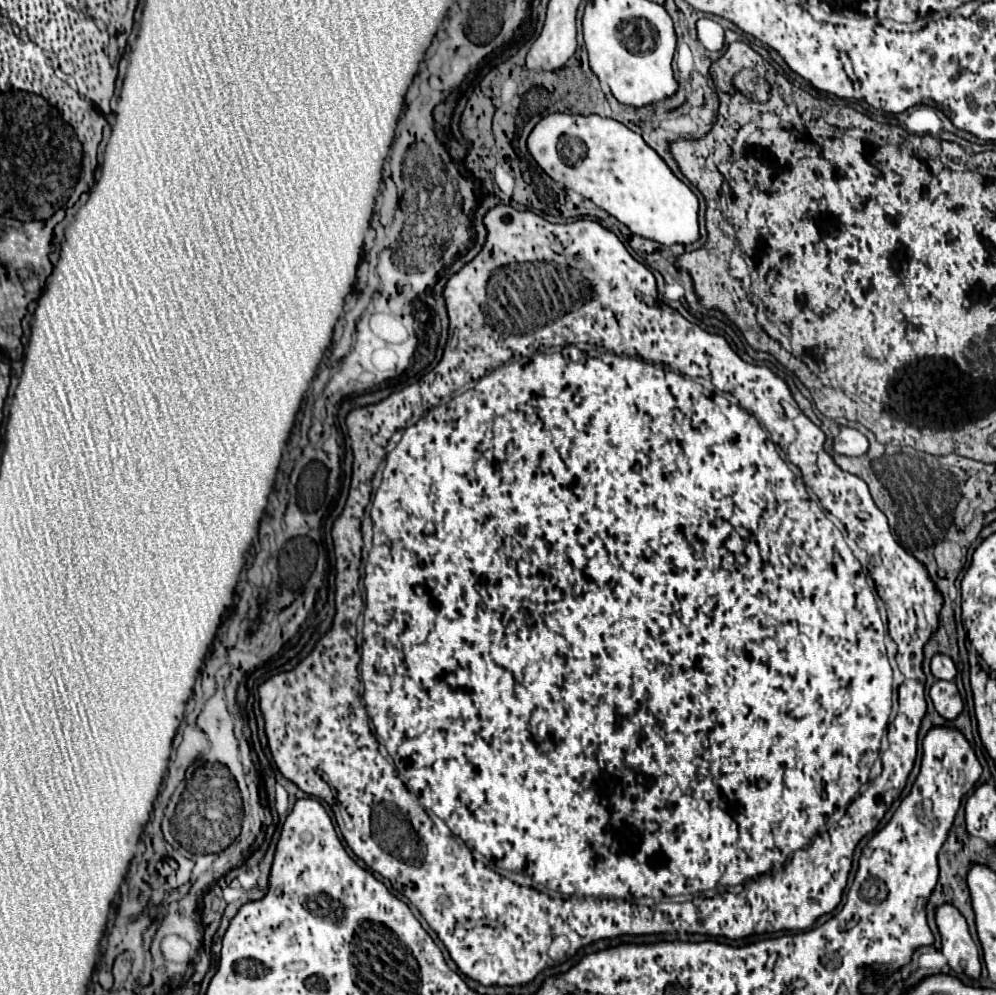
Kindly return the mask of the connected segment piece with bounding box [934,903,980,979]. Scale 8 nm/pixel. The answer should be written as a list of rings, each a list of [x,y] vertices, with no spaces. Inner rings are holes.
[[[938,907],[936,915],[936,925],[940,931],[940,941],[942,941],[942,953],[948,959],[948,965],[960,973],[964,971],[968,977],[978,979],[980,975],[980,959],[978,959],[978,949],[968,933],[966,919],[958,915],[956,907]]]

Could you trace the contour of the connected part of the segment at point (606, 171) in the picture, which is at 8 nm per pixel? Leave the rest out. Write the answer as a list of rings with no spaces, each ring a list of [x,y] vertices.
[[[550,113],[536,123],[526,147],[548,177],[608,211],[634,235],[662,245],[684,245],[698,239],[698,197],[638,133],[620,121],[598,115]]]

